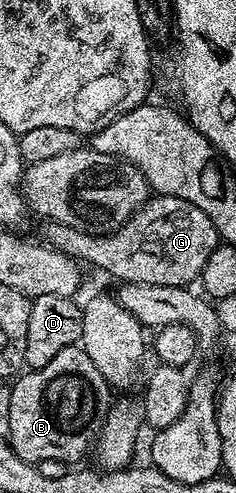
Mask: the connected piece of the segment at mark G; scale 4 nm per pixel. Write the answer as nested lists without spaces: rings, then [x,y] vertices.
[[[150,195],[144,206],[138,208],[122,228],[105,236],[92,236],[75,230],[75,226],[50,223],[48,227],[48,247],[102,268],[121,284],[172,288],[192,285],[192,280],[194,283],[200,277],[207,258],[219,246],[219,237],[211,218],[207,218],[199,206],[191,206],[191,202],[178,196]]]

